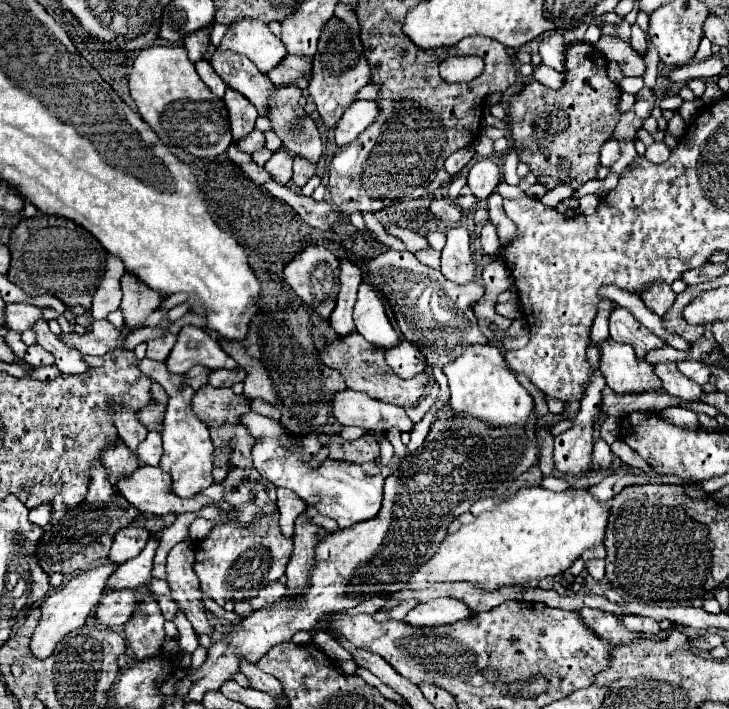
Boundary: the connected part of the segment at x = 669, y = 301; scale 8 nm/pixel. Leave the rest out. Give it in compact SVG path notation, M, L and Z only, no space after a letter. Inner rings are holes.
M655 282L651 288L647 288L643 294L641 294L641 300L645 302L645 306L655 312L657 316L663 316L675 302L675 294L671 290L669 284L665 282Z

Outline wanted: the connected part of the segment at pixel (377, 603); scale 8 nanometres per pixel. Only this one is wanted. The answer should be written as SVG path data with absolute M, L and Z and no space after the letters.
M375 594L375 596L363 600L359 606L351 608L349 612L351 612L351 614L363 614L363 612L365 612L365 614L375 614L379 608L385 606L385 602L387 602L387 598L385 598L383 594Z

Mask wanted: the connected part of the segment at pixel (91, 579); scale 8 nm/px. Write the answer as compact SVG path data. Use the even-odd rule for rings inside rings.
M99 562L97 566L85 570L85 572L79 572L79 574L73 574L71 580L61 586L55 594L47 596L41 604L41 610L43 610L43 616L41 616L41 622L39 626L35 628L35 634L31 638L31 652L35 658L47 658L53 654L55 646L61 642L61 638L73 630L77 630L79 626L85 624L87 616L97 608L99 600L105 596L105 586L107 586L107 578L111 576L111 572L115 572L115 564L113 562Z

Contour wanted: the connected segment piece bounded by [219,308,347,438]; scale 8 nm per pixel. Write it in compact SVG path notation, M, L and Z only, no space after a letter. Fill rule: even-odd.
M297 308L293 312L267 312L265 310L251 320L249 334L243 342L229 342L225 338L219 338L219 344L247 374L243 380L243 384L245 384L243 396L247 400L261 398L261 400L269 402L271 406L279 408L281 426L295 438L303 438L309 432L323 428L329 418L329 408L331 408L333 396L347 388L341 374L329 366L325 366L319 352L315 350L313 340L311 340L311 320L309 320L309 314L305 308Z

